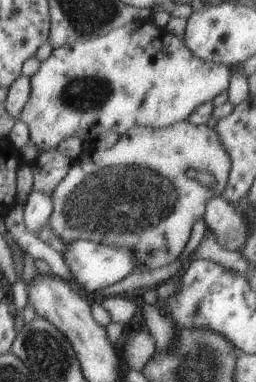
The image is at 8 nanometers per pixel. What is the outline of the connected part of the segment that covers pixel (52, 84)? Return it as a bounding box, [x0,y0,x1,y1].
[18,19,230,155]

